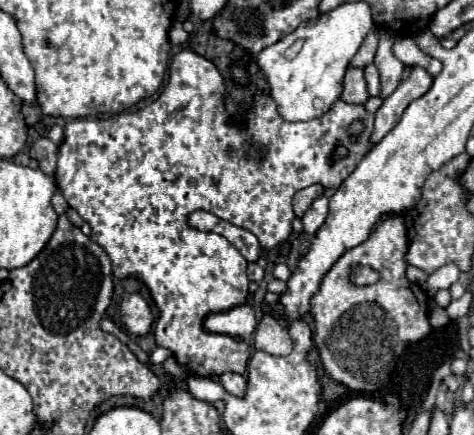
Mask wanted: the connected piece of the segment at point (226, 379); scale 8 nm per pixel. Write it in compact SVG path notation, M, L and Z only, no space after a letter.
M222 374L222 386L226 388L228 394L236 396L236 398L244 398L246 390L248 390L248 384L246 384L246 378L240 376L240 374Z

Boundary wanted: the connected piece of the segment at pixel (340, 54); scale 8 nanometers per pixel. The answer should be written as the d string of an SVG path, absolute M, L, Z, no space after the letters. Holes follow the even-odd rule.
M346 2L332 12L320 14L316 20L304 22L292 34L262 50L254 60L268 78L270 96L278 106L278 114L288 122L300 122L328 112L342 94L342 78L350 58L358 52L372 26L372 8L368 2ZM298 40L304 40L300 50L288 54L286 50ZM316 100L322 100L324 108L314 108Z

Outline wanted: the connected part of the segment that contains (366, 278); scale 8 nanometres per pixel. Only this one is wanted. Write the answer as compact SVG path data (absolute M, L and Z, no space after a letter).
M356 266L356 270L352 270L350 274L350 282L354 286L370 286L380 278L378 272L374 272L370 266Z

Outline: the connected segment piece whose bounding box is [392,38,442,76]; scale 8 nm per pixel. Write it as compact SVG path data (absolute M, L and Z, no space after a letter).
M398 38L392 46L392 54L396 58L400 58L400 62L404 62L406 66L422 66L428 70L430 76L438 76L442 70L442 62L424 54L416 42L412 38Z

